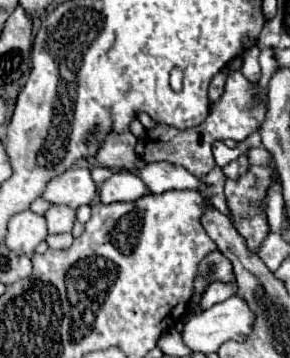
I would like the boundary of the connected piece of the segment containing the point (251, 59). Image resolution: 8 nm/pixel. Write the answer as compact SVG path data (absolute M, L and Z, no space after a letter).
M257 46L249 48L249 50L243 54L243 68L241 68L241 72L243 72L243 76L245 76L249 82L251 82L251 80L257 80L257 78L261 76L261 66L259 66L257 58L259 58L259 48L257 48Z

